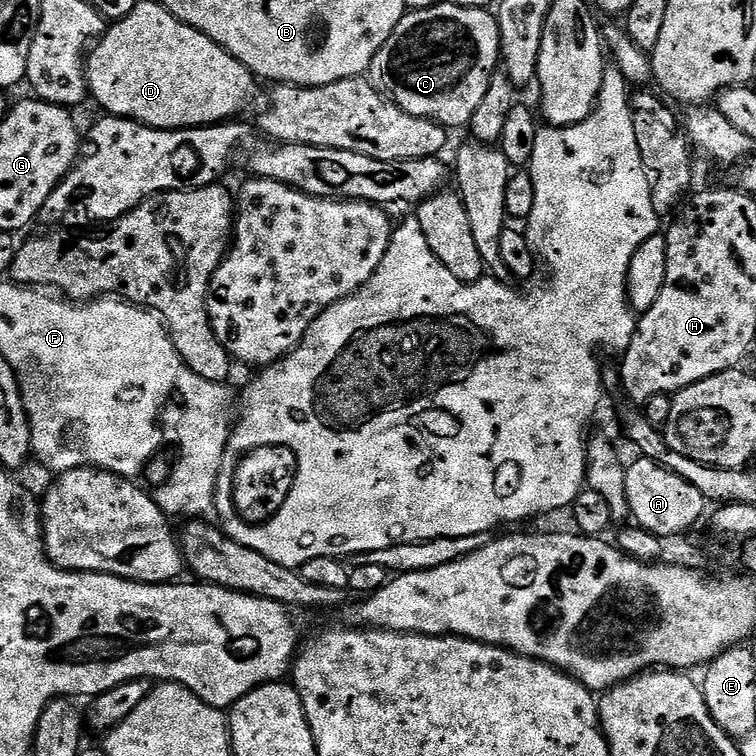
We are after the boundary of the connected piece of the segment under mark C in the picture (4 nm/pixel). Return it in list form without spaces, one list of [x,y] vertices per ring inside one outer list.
[[[441,2],[437,8],[405,11],[394,34],[386,38],[386,42],[372,59],[370,79],[406,114],[433,120],[435,124],[455,130],[463,124],[464,127],[471,125],[474,110],[482,106],[482,98],[486,98],[486,90],[490,86],[492,75],[498,71],[501,60],[500,27],[489,9],[466,10],[462,6],[454,6],[451,2]]]

